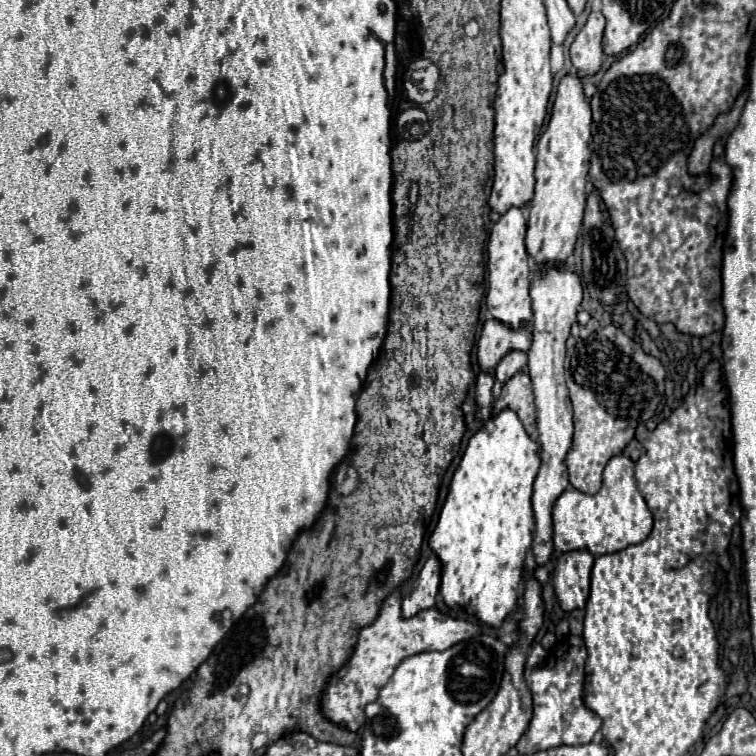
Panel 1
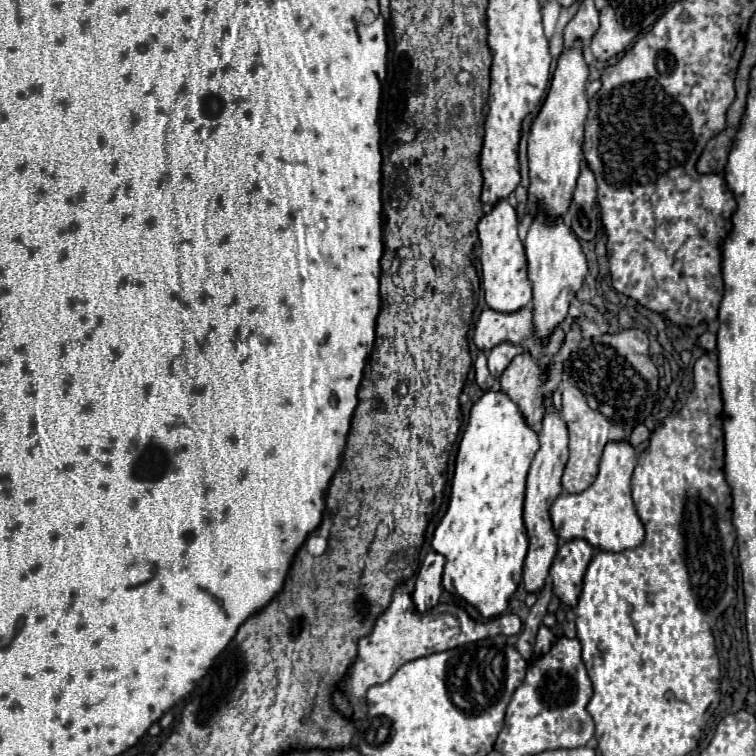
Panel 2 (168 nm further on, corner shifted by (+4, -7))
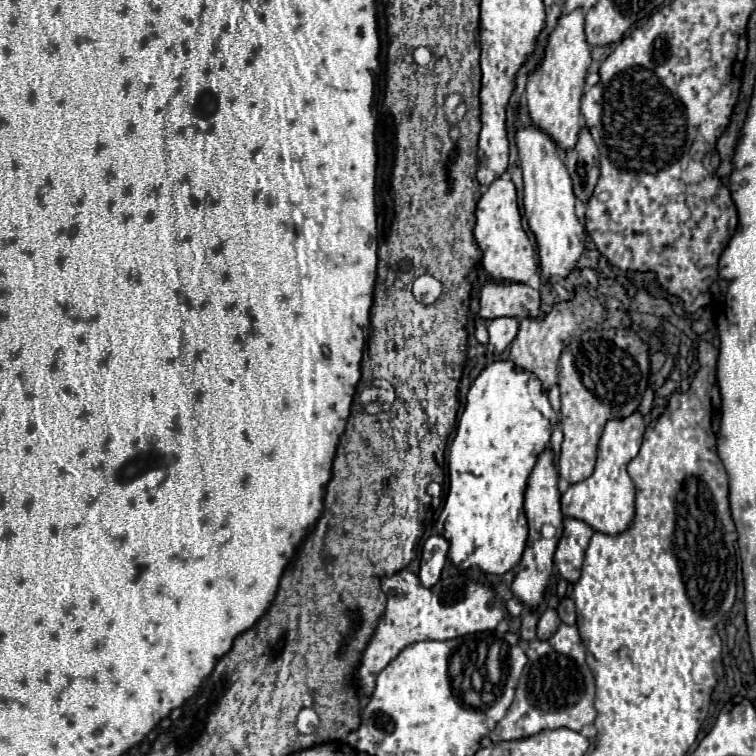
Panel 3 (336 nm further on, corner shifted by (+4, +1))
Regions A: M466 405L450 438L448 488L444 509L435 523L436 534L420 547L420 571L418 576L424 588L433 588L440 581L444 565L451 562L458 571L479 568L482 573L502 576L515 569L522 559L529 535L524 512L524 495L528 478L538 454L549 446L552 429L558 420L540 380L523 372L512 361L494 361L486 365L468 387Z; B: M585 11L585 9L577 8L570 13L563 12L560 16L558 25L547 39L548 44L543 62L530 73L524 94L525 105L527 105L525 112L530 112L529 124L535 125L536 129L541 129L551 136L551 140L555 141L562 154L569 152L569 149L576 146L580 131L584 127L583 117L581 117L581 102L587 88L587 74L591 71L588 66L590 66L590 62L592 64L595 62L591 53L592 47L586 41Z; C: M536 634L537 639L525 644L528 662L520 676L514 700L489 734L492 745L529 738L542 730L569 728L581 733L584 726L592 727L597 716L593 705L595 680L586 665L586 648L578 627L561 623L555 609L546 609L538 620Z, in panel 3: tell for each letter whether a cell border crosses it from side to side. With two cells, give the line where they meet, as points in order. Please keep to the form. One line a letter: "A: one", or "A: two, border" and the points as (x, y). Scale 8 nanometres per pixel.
A: two, border (436, 534), (438, 533), (448, 543), (446, 555), (448, 559)
B: one
C: two, border (561, 623), (550, 637), (542, 640), (537, 639)

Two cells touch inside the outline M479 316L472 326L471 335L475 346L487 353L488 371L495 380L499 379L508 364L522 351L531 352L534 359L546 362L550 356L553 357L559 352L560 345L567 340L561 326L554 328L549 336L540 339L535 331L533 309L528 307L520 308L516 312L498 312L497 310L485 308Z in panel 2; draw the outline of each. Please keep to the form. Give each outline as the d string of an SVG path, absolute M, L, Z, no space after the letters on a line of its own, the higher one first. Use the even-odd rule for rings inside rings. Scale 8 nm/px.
M528 307L520 308L516 312L498 312L497 310L485 308L479 316L472 326L471 335L475 346L478 349L483 349L486 353L489 352L489 349L497 346L497 344L508 341L512 342L512 344L520 344L523 351L531 352L531 356L534 359L546 362L550 356L553 357L559 352L560 345L567 340L561 326L554 328L549 336L540 339L535 331L533 309Z
M504 341L489 349L489 352L487 352L487 366L488 371L490 371L495 380L499 379L508 364L522 351L520 344L512 344L512 342L508 341Z

